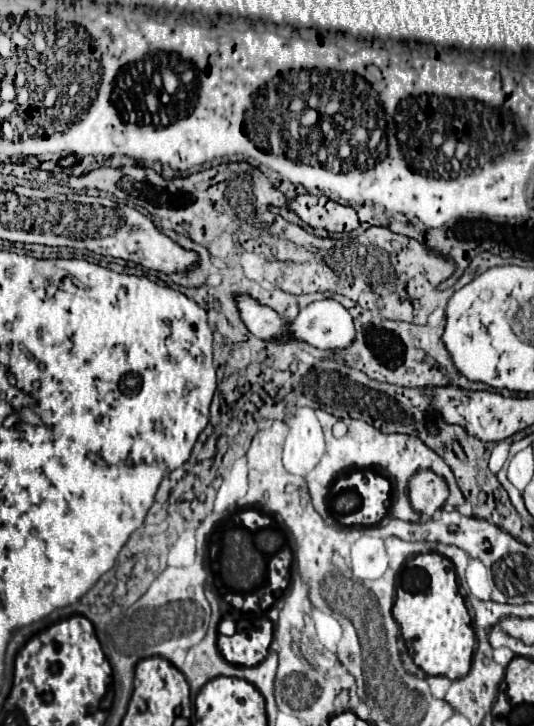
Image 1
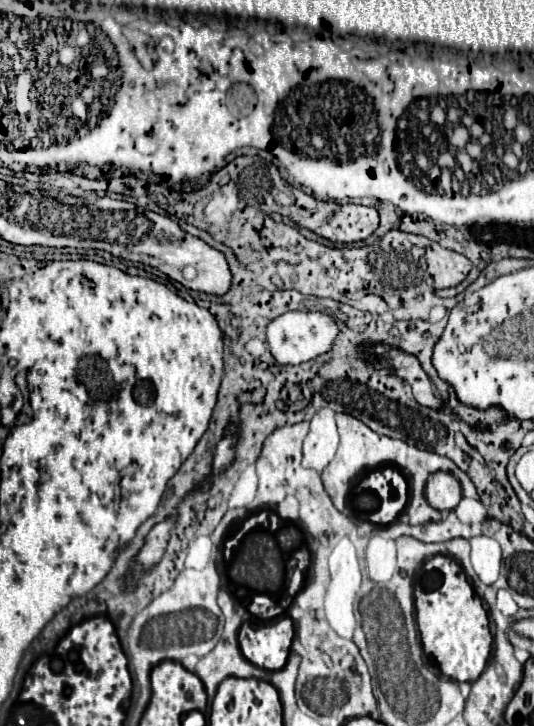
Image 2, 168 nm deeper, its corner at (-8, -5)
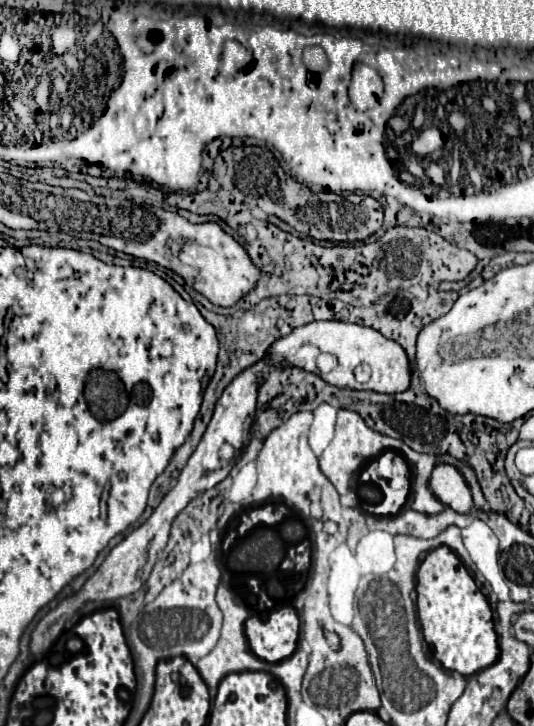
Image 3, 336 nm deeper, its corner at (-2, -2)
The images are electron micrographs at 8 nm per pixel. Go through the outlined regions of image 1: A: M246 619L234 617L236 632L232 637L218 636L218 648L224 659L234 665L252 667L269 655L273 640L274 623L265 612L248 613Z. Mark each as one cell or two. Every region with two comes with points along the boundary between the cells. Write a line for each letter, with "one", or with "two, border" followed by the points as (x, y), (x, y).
A: one

